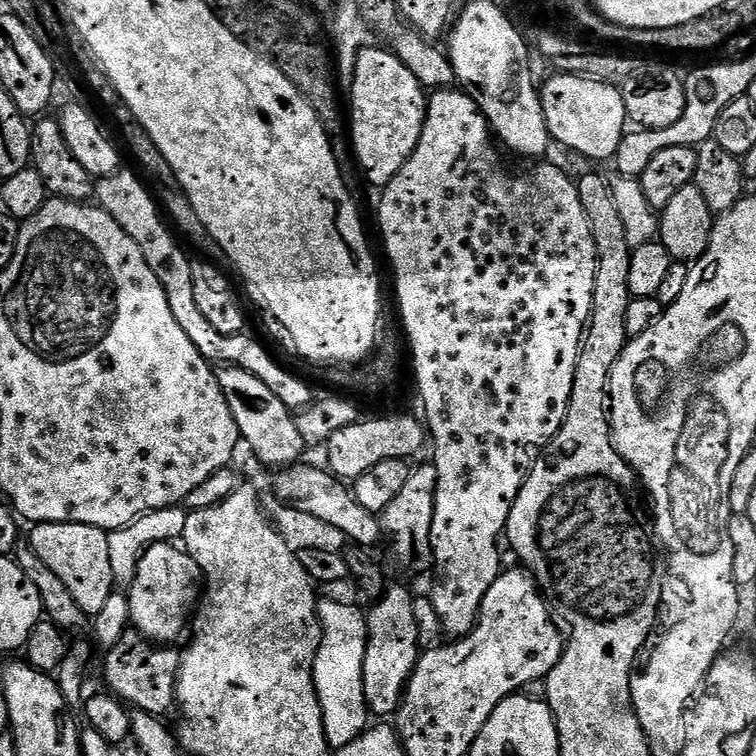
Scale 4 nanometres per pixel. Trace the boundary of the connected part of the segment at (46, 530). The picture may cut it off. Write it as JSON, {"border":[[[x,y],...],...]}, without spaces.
{"border":[[[38,524],[31,530],[30,546],[38,558],[42,558],[45,566],[54,570],[58,578],[62,578],[62,586],[70,590],[85,617],[95,618],[98,610],[106,606],[106,598],[110,598],[114,590],[108,533],[85,524]]]}

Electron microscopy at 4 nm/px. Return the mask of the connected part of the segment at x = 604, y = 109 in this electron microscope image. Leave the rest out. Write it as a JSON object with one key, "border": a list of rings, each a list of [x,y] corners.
{"border":[[[565,72],[555,75],[549,75],[539,89],[549,137],[588,160],[608,160],[611,156],[613,159],[630,124],[619,87]]]}

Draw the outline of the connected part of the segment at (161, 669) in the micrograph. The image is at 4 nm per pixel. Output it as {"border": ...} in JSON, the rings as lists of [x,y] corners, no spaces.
{"border":[[[135,630],[125,632],[113,648],[107,649],[105,655],[108,656],[104,660],[104,680],[108,683],[107,691],[123,700],[125,705],[142,712],[149,712],[150,715],[157,718],[163,717],[165,715],[163,712],[173,711],[176,703],[176,679],[180,673],[181,658],[181,653],[175,652],[174,648],[172,646],[157,646],[143,638]]]}

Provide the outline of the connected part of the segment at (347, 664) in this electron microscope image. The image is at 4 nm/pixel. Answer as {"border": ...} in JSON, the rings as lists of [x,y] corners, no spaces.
{"border":[[[321,599],[320,649],[314,662],[314,686],[322,706],[324,733],[333,749],[354,742],[370,724],[370,713],[364,693],[364,659],[368,645],[368,622],[365,613],[340,600]]]}

